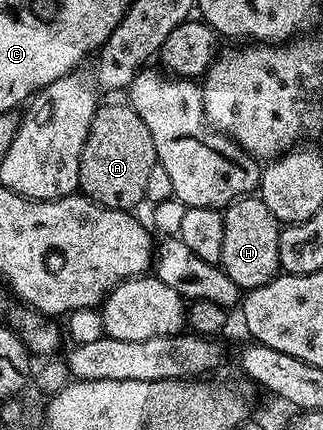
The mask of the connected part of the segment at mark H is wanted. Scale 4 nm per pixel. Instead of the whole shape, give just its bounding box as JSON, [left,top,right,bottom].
[219,195,281,290]

